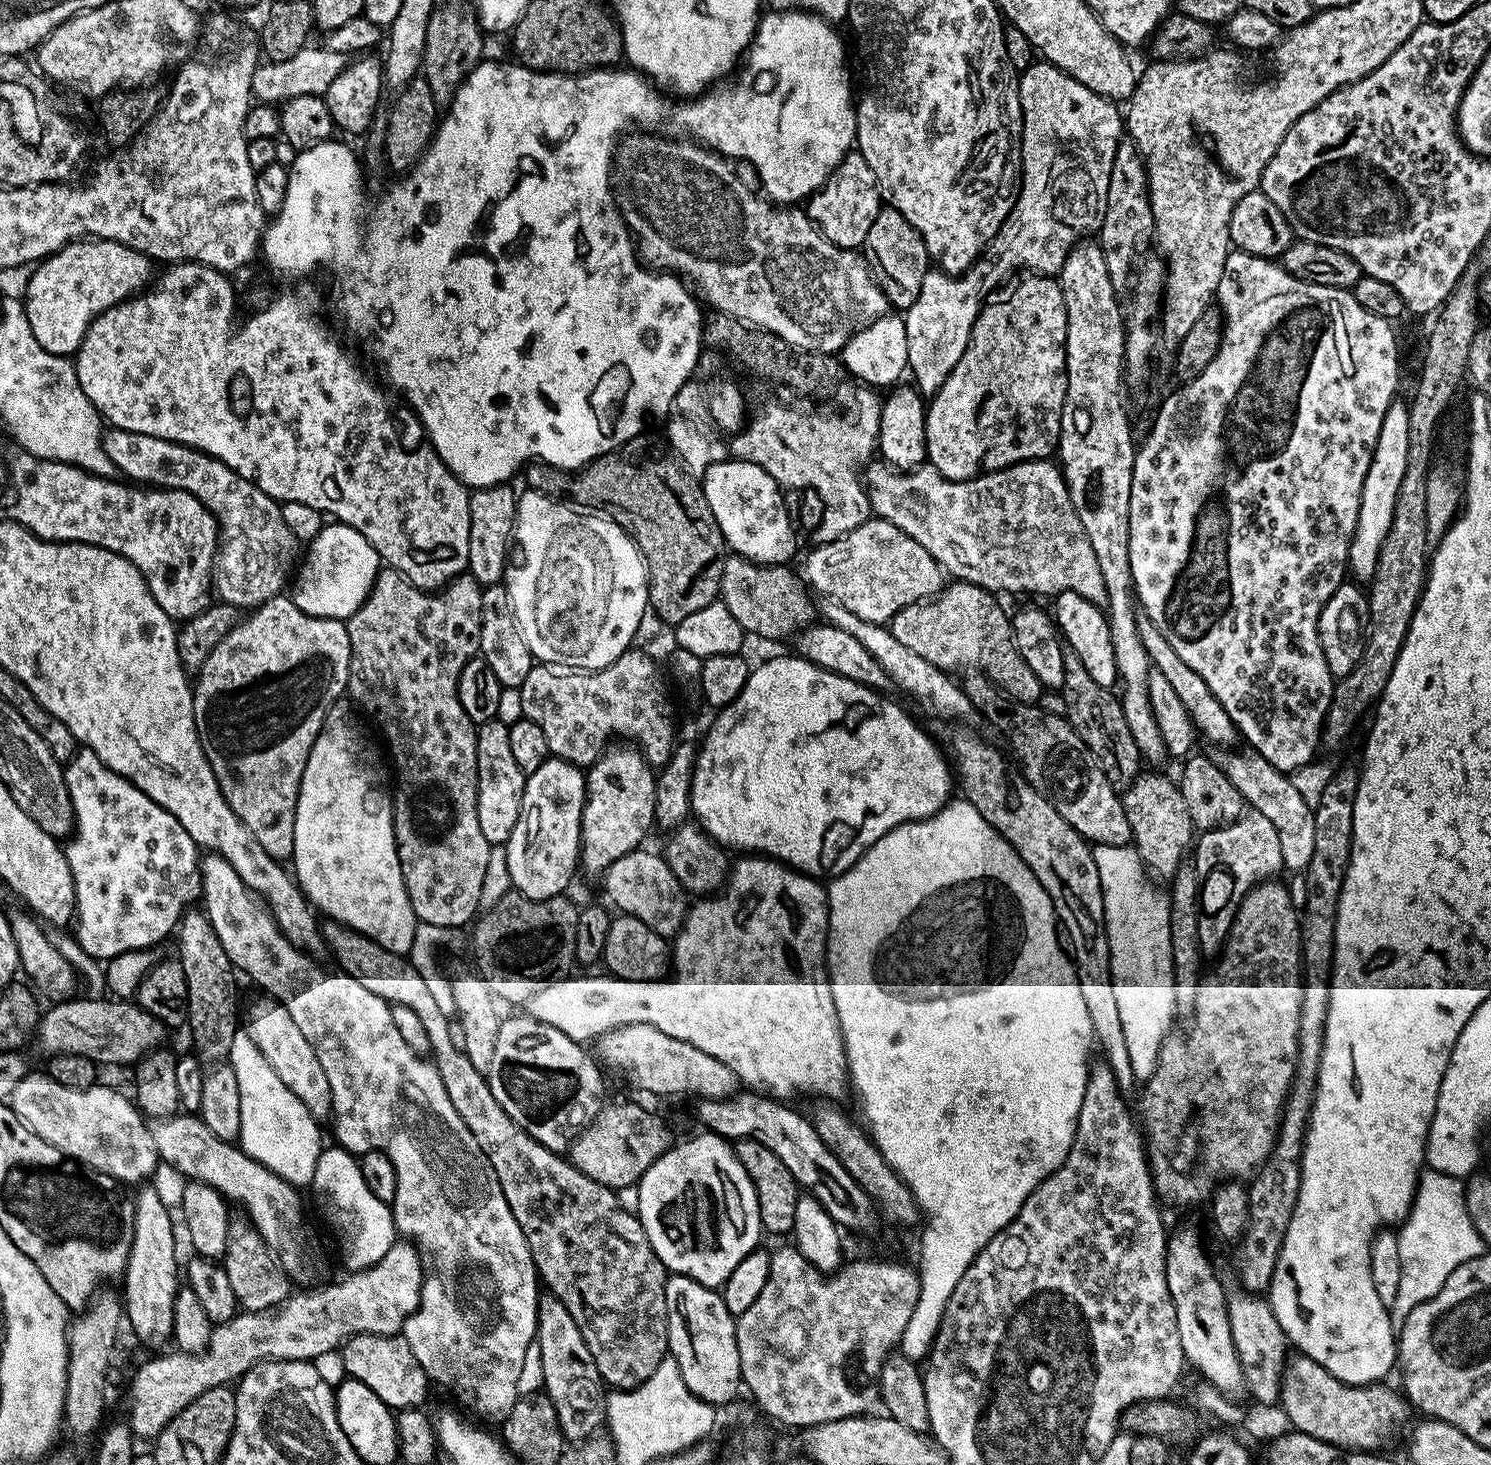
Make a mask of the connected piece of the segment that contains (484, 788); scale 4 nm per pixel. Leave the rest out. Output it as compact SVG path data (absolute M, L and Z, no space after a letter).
M487 720L476 729L476 765L478 766L478 826L490 846L503 846L518 822L526 774L510 750L508 725Z

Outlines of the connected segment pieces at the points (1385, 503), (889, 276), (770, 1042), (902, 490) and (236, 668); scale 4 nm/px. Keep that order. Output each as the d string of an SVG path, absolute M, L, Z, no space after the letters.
M1397 398L1392 401L1392 407L1386 410L1386 418L1382 430L1378 434L1376 451L1370 462L1368 471L1368 481L1362 486L1362 502L1360 503L1360 513L1356 523L1356 533L1352 535L1352 551L1350 553L1350 572L1356 576L1375 577L1376 557L1384 545L1384 533L1392 524L1392 504L1398 502L1398 488L1400 479L1406 475L1407 460L1407 428L1409 405L1403 399Z
M881 207L878 218L870 225L870 234L866 248L872 251L871 263L874 275L883 288L889 305L896 310L907 310L918 298L918 290L922 290L922 278L930 271L930 257L922 242L922 234L898 214L896 208Z
M744 854L741 855L739 859L740 861L738 861L737 864L735 861L735 863L731 865L728 879L719 894L713 894L707 898L697 899L695 903L689 907L688 915L684 918L684 924L680 927L679 932L677 932L674 937L674 947L670 952L670 960L674 965L674 971L667 978L662 980L629 980L623 985L624 992L616 992L618 981L616 977L611 974L603 974L604 976L576 976L577 974L569 974L565 980L550 982L550 986L546 986L544 989L538 990L538 994L534 994L534 998L527 1000L527 1015L532 1016L538 1022L546 1022L550 1026L554 1026L554 1030L562 1030L562 1034L566 1034L566 1038L570 1038L571 1040L578 1040L581 1042L595 1041L604 1032L609 1032L615 1028L621 1028L622 1026L630 1026L631 1024L649 1024L658 1030L662 1030L662 1034L670 1034L670 1038L678 1038L682 1042L690 1042L694 1046L698 1046L698 1050L702 1050L706 1054L710 1054L714 1058L718 1058L721 1062L723 1062L723 1064L730 1066L730 1070L734 1070L737 1081L739 1081L741 1085L747 1086L753 1092L759 1092L765 1096L771 1096L773 1100L778 1100L781 1102L791 1101L791 1096L796 1095L820 1096L816 1098L827 1098L832 1102L839 1101L841 1099L839 1096L842 1095L844 1091L849 1091L850 1077L848 1075L848 1059L846 1058L846 1050L844 1049L844 1039L842 1038L842 1030L840 1029L840 1023L838 1022L838 1010L834 1006L834 994L830 990L828 970L826 967L826 957L828 954L828 893L826 891L825 885L821 883L819 879L806 876L804 873L797 872L796 869L788 867L787 864L782 864L779 860L774 860L766 856L759 854Z
M1051 459L1023 460L1021 464L1011 464L1008 468L997 468L995 472L983 471L972 480L948 480L934 465L927 462L911 470L897 470L891 464L883 462L871 464L869 463L863 469L862 479L868 489L868 500L872 504L873 513L879 519L898 526L898 530L910 534L910 538L914 538L914 542L918 542L918 546L923 546L940 563L941 569L953 581L976 584L993 594L1001 594L1000 592L1037 592L1040 596L1055 598L1062 592L1073 592L1074 594L1082 594L1082 598L1086 598L1095 604L1107 605L1106 582L1102 582L1102 569L1098 566L1098 558L1094 556L1094 546L1090 546L1090 538L1086 538L1086 530L1074 510L1068 487L1064 481L1064 473Z
M279 594L234 625L198 669L200 677L194 680L192 709L196 733L210 762L210 770L214 770L214 778L230 810L242 818L246 830L258 838L262 850L275 860L291 861L302 774L310 750L324 729L326 714L345 695L351 657L345 621L306 614L287 595Z

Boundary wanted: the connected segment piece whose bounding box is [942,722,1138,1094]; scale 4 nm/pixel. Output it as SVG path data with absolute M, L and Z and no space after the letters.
M956 722L946 728L942 744L954 769L959 791L960 788L964 791L961 792L963 799L970 801L974 810L978 810L978 814L982 814L982 818L986 818L986 822L990 822L990 826L994 826L994 830L998 830L998 834L1014 846L1022 862L1030 866L1034 878L1042 882L1042 890L1046 890L1052 900L1056 919L1070 949L1078 987L1082 990L1082 998L1090 1014L1095 1043L1098 1048L1100 1044L1104 1051L1103 1059L1110 1070L1114 1070L1114 1078L1121 1092L1131 1093L1131 1088L1137 1087L1138 1073L1132 1069L1126 1034L1122 1030L1122 1014L1118 1014L1118 998L1114 998L1110 942L1108 931L1104 928L1104 891L1098 866L1092 857L1092 848L1083 836L1068 825L1066 818L1054 810L1051 802L1034 790L1034 786L1013 767L1009 757L1004 757L998 749L987 744L975 732L975 727Z

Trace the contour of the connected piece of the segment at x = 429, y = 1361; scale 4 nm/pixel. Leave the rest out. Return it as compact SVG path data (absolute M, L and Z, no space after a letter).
M208 854L200 861L200 886L202 889L202 908L206 913L208 921L214 926L214 934L218 934L218 942L222 942L222 950L230 958L233 969L245 972L254 983L260 987L272 999L277 1000L286 1010L290 1010L290 1018L294 1018L294 1023L298 1025L298 1030L302 1030L302 1035L306 1037L306 1042L314 1046L314 1054L318 1054L318 1062L322 1062L322 1070L326 1070L326 1078L330 1081L330 1094L332 1095L332 1114L330 1117L332 1128L336 1131L335 1143L347 1152L353 1154L363 1154L366 1152L384 1152L390 1162L394 1162L394 1174L398 1174L398 1190L394 1194L391 1202L392 1217L396 1223L397 1233L401 1237L407 1238L415 1244L416 1251L420 1253L423 1263L427 1265L420 1304L406 1318L404 1331L402 1333L404 1341L414 1350L414 1358L418 1358L418 1366L427 1374L429 1381L433 1385L441 1384L444 1388L449 1388L470 1411L476 1416L481 1416L484 1420L496 1420L502 1422L514 1410L516 1401L521 1394L518 1390L518 1378L521 1376L522 1366L525 1365L526 1350L529 1349L532 1341L536 1339L536 1302L538 1291L538 1277L536 1267L530 1254L530 1246L526 1246L526 1238L514 1222L514 1214L510 1214L510 1206L506 1206L506 1198L502 1194L502 1186L498 1186L498 1174L494 1174L494 1166L482 1154L482 1146L478 1146L478 1141L474 1134L458 1118L458 1110L450 1103L450 1094L446 1094L446 1086L442 1086L442 1078L438 1078L438 1070L431 1059L414 1054L410 1046L406 1046L406 1041L398 1034L398 1029L394 1027L394 1018L390 1018L390 1005L387 1000L378 998L378 994L370 994L366 986L354 982L354 978L341 974L339 971L331 970L327 972L324 968L319 968L315 964L313 957L305 952L303 948L297 948L282 934L280 927L276 925L276 920L272 912L268 909L267 903L255 892L251 892L238 878L234 866L226 862L226 858L215 854Z

